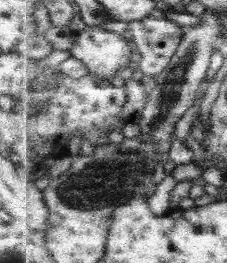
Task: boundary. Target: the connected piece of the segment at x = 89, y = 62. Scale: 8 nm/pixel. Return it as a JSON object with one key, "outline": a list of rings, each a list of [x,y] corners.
{"outline":[[[87,26],[76,40],[71,56],[86,64],[88,75],[113,78],[132,60],[128,40],[99,26]]]}

